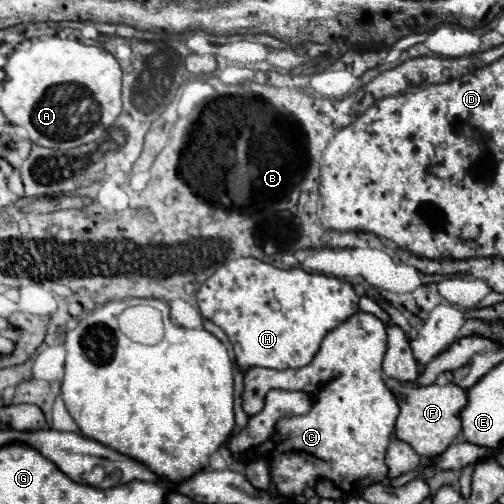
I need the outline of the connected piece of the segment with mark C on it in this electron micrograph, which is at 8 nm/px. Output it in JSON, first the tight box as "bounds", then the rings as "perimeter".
{"bounds":[243,312,399,496],"perimeter":[[[357,312],[341,326],[331,330],[321,350],[315,354],[311,364],[297,370],[269,370],[269,368],[251,368],[245,372],[245,390],[243,390],[243,410],[253,416],[263,408],[265,394],[273,388],[281,390],[303,390],[315,394],[315,406],[303,416],[283,418],[277,424],[277,448],[271,458],[271,478],[277,484],[277,492],[283,496],[299,496],[307,486],[315,486],[319,480],[333,482],[341,492],[351,496],[361,496],[371,484],[379,484],[387,478],[385,452],[389,446],[389,436],[395,430],[395,420],[399,416],[399,406],[393,392],[383,382],[381,362],[387,350],[385,324],[367,312]]]}

